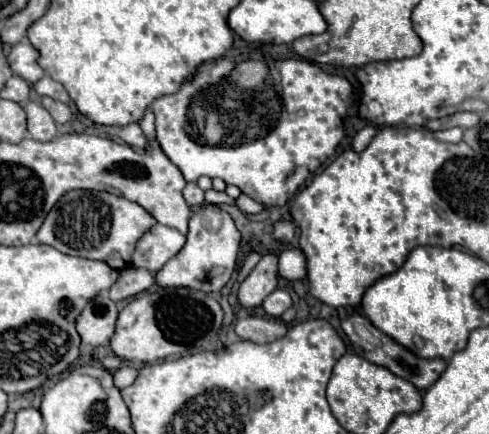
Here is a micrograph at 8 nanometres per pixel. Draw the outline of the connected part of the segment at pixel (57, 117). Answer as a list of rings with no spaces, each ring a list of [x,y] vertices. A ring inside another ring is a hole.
[[[43,98],[43,106],[47,108],[47,112],[53,116],[53,120],[55,122],[59,122],[59,124],[65,124],[65,122],[69,122],[71,120],[71,108],[67,106],[67,104],[63,104],[63,102],[57,102],[57,100],[53,100],[53,98]]]

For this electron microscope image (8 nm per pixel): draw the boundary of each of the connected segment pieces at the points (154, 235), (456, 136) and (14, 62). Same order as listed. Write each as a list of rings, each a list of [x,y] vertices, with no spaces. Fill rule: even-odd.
[[[155,224],[135,244],[131,264],[135,268],[157,272],[163,268],[167,260],[171,260],[183,248],[183,244],[185,244],[185,236],[179,234],[179,230],[163,224]]]
[[[449,128],[449,130],[441,130],[435,132],[435,138],[439,138],[441,142],[459,142],[463,138],[463,130],[461,128]]]
[[[19,42],[11,48],[7,62],[9,62],[13,74],[21,76],[29,84],[35,84],[39,78],[45,76],[43,68],[37,64],[37,58],[39,58],[39,52],[29,42]]]

